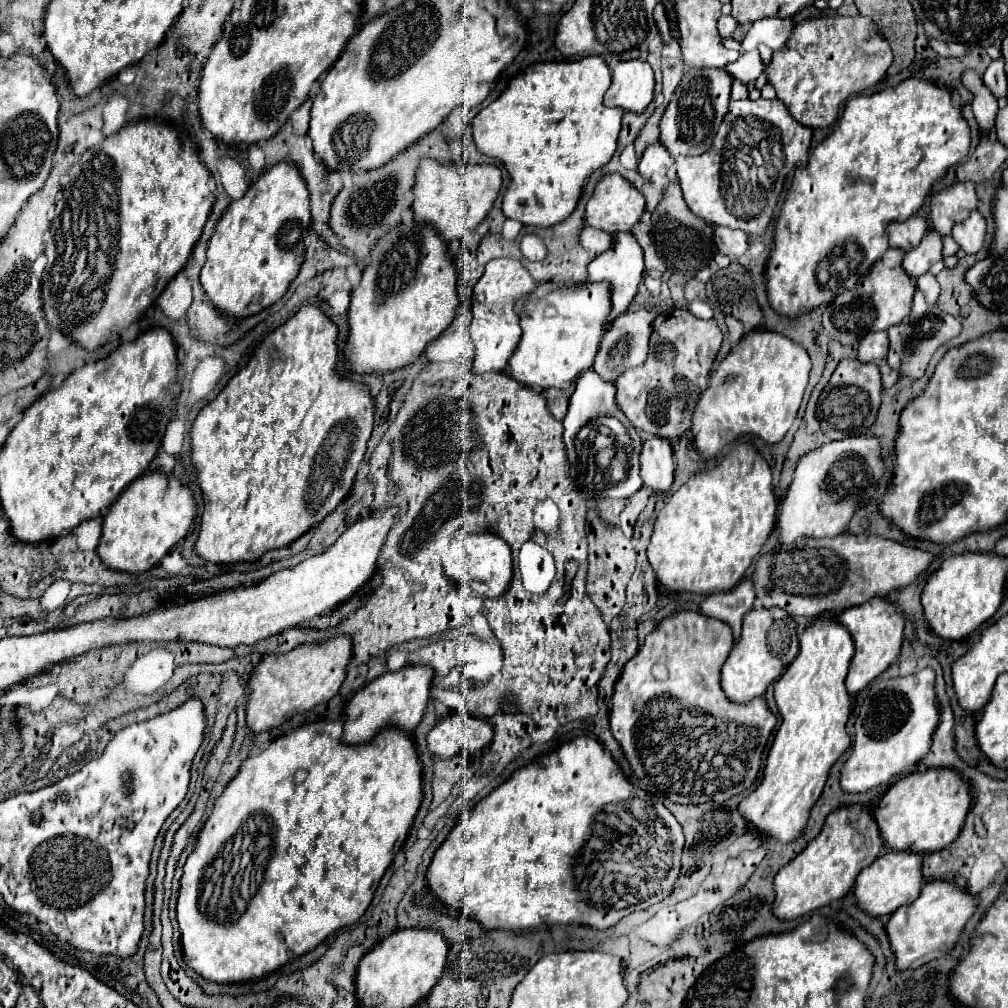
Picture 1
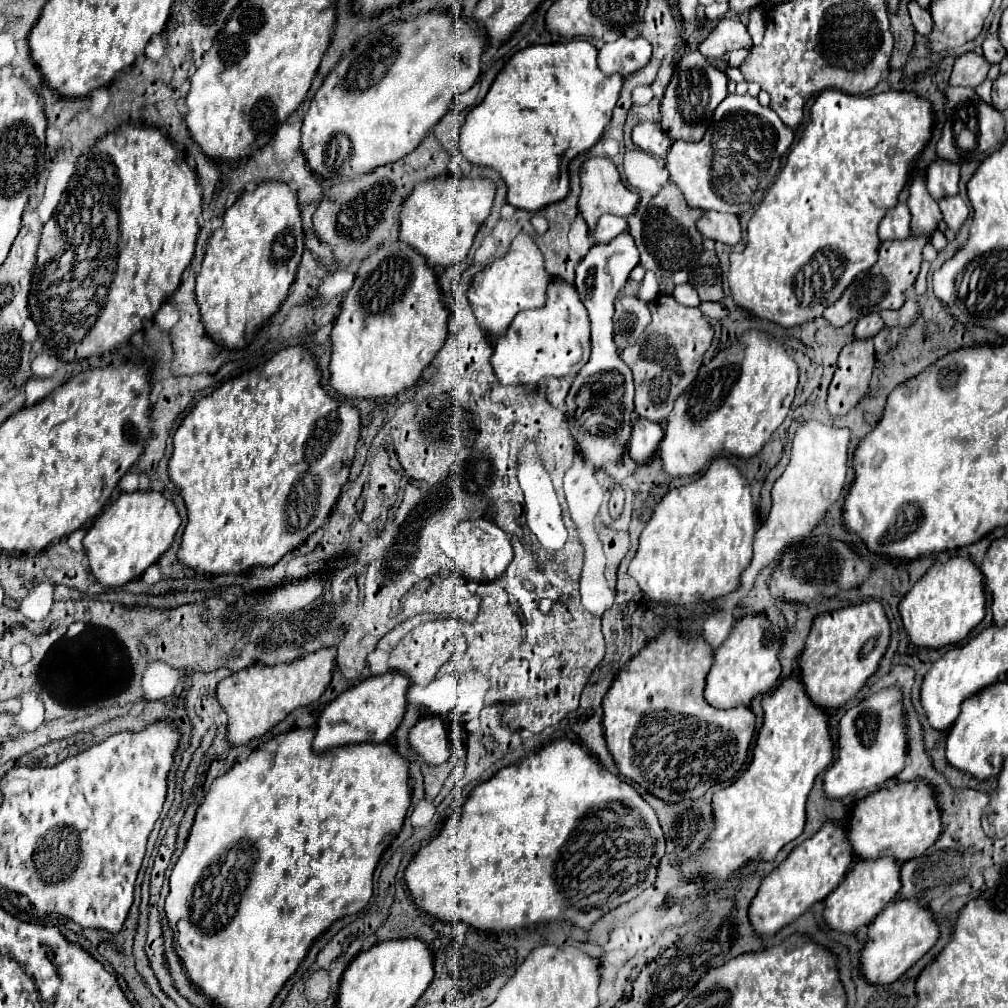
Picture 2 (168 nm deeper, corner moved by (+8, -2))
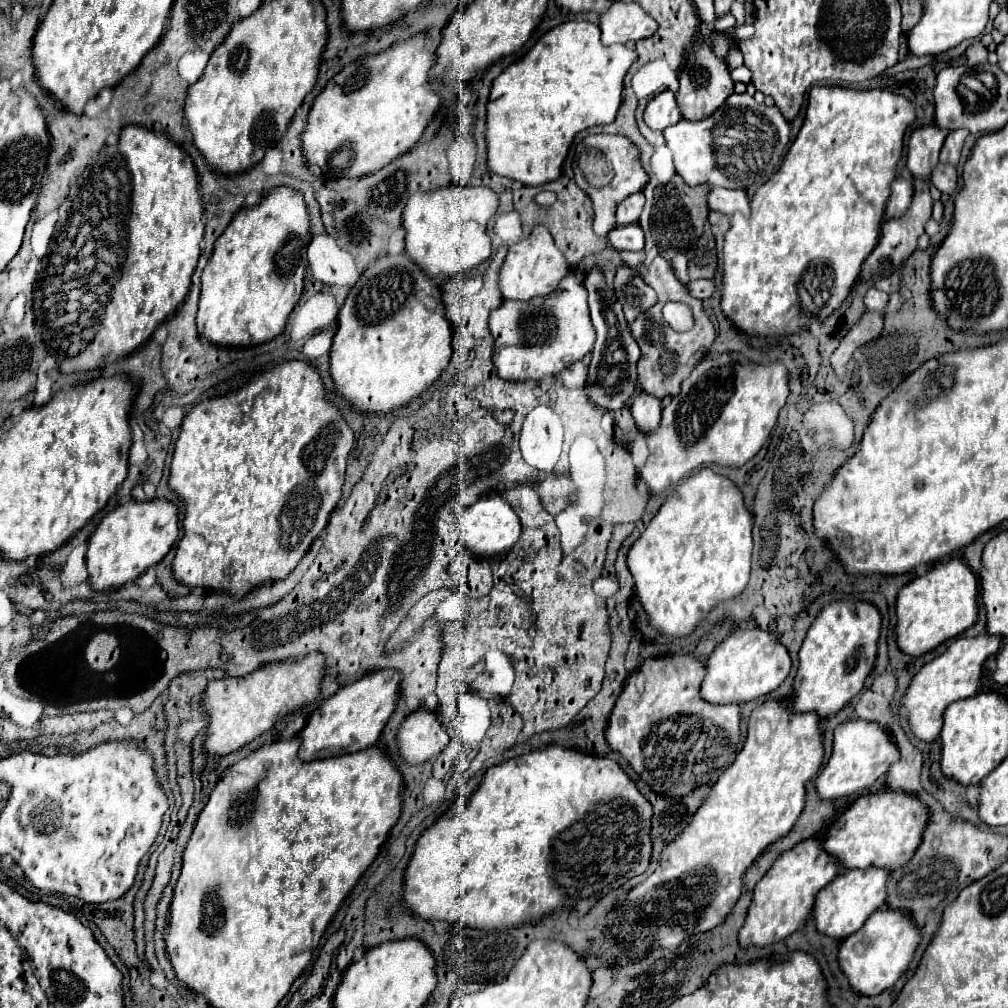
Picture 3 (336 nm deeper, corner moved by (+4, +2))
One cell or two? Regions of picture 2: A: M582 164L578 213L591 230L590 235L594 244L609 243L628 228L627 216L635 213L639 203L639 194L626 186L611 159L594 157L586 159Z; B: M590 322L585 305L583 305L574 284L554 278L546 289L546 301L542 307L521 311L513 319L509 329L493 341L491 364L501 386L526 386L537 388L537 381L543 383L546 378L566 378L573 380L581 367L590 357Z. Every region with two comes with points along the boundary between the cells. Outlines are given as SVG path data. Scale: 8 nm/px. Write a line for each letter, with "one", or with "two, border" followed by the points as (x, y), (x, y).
A: two, border (626, 217), (617, 213), (604, 213), (596, 221), (592, 230)
B: one

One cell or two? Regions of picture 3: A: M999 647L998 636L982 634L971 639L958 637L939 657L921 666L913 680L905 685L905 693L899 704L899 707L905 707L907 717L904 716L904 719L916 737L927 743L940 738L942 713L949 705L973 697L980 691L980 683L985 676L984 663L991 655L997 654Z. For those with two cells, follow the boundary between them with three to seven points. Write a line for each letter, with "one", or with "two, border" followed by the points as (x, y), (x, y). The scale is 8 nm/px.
A: one

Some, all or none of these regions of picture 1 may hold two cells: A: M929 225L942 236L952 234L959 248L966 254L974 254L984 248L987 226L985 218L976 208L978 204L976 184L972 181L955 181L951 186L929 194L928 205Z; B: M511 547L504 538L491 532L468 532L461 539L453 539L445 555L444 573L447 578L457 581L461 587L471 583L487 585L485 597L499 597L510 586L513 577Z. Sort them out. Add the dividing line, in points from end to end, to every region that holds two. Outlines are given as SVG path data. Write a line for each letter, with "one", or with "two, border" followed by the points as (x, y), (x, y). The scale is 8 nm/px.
A: two, border (975, 210), (973, 209), (962, 221), (956, 222), (952, 226), (952, 233)
B: one

